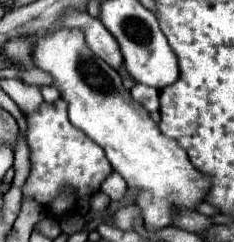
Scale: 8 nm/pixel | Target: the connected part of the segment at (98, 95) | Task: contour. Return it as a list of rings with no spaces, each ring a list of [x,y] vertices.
[[[58,28],[38,36],[32,62],[54,78],[62,100],[68,104],[70,122],[106,152],[112,168],[122,174],[128,186],[140,188],[138,206],[144,214],[144,226],[168,226],[172,224],[172,206],[190,204],[190,210],[194,210],[204,200],[210,178],[194,170],[186,152],[166,138],[148,112],[132,100],[130,92],[122,86],[120,74],[90,50],[82,30]]]

